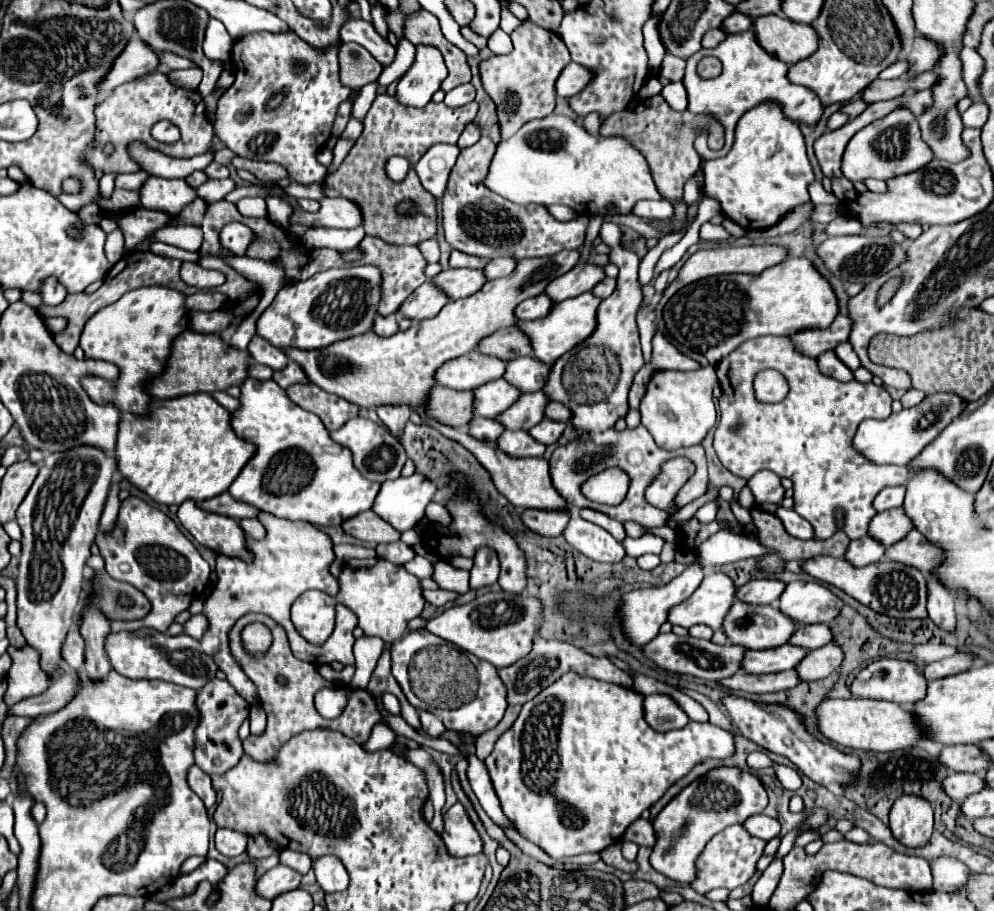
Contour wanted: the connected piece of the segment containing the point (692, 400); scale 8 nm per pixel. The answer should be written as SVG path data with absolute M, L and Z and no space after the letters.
M701 367L697 371L657 371L649 385L647 393L641 399L641 423L647 427L651 437L661 449L673 451L681 447L691 447L703 441L707 431L715 425L717 413L713 403L713 387L717 385L715 369Z

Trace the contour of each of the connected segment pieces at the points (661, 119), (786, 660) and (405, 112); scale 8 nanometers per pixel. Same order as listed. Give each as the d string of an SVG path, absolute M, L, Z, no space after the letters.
M655 95L651 99L639 101L635 109L623 109L623 111L609 115L601 123L601 135L605 135L605 137L621 135L621 137L629 139L633 143L633 147L637 147L645 155L661 195L667 195L669 201L679 203L685 181L689 177L693 177L701 165L701 159L693 149L695 129L697 127L717 127L717 125L719 123L715 119L711 119L711 115L697 117L695 113L689 113L687 109L675 111L667 105L667 101L661 95Z
M785 643L783 647L777 647L777 649L749 651L743 659L743 669L747 673L755 673L755 675L779 673L779 671L795 669L805 659L807 653L809 653L809 649L791 645L791 643Z
M377 95L375 103L371 105L363 125L363 133L361 137L355 141L353 149L347 153L347 157L343 159L343 163L339 165L339 169L335 173L329 173L323 181L323 195L325 197L343 197L349 199L353 203L359 205L361 215L363 215L363 229L367 235L375 235L379 239L383 239L385 243L397 243L397 245L419 245L421 241L433 239L437 235L437 213L435 213L435 197L423 189L421 181L417 175L407 175L401 183L395 183L393 179L389 179L389 175L385 175L385 163L389 157L393 155L401 155L405 159L409 159L413 165L425 155L425 151L429 147L433 147L435 143L457 143L459 135L463 133L463 129L475 119L479 105L475 101L459 107L459 109L449 109L445 103L427 103L425 107L417 109L417 107L405 107L397 101L395 95Z

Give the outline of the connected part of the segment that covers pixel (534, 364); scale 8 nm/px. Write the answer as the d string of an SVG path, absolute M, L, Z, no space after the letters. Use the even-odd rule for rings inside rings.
M517 357L507 363L507 371L503 379L509 379L515 387L521 387L523 393L543 389L549 377L551 365L541 363L535 357Z

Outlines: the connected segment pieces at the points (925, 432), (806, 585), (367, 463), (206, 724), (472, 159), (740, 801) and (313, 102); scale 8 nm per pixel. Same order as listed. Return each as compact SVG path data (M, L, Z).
M933 393L927 395L917 407L903 409L901 413L893 413L885 421L867 419L859 425L855 435L855 447L873 463L891 463L891 465L907 465L911 463L923 449L929 445L961 411L965 409L965 401L953 393Z
M793 581L781 595L781 611L797 623L831 623L845 603L819 581Z
M355 417L349 423L345 423L339 431L333 431L331 439L341 443L341 445L345 445L345 447L349 447L353 451L353 465L357 467L357 471L363 477L367 477L371 481L377 481L377 483L383 483L383 481L389 481L389 479L397 479L399 473L401 473L401 467L407 461L403 445L397 439L393 439L393 435L389 435L387 429L379 427L371 419Z
M211 679L203 689L199 689L197 707L201 711L201 727L197 727L195 765L199 765L207 775L223 775L243 757L243 745L237 731L249 715L249 703L245 703L245 699L233 691L229 681Z
M481 137L475 145L459 153L443 193L443 229L447 243L461 253L487 259L547 257L563 249L579 249L585 241L589 217L575 217L563 223L551 217L543 205L515 205L509 199L493 193L483 185L493 155L495 143L489 137Z
M719 767L709 771L685 787L653 821L657 847L651 853L651 865L665 877L691 885L697 877L697 859L709 839L729 825L743 823L751 815L763 813L765 807L767 793L761 781L749 771L741 771L737 767Z
M289 31L287 35L249 33L237 39L231 51L235 83L221 95L217 103L215 137L219 137L239 157L253 161L275 161L283 165L289 171L291 179L301 185L319 183L327 175L327 167L317 161L317 151L327 145L337 109L351 93L351 89L339 81L337 51L339 41L323 51L311 47L293 31Z

